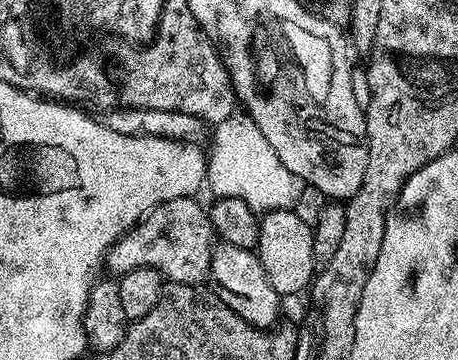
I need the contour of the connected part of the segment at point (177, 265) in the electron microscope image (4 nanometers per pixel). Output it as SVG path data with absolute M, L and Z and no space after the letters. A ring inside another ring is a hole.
M186 197L160 203L110 249L108 270L113 270L110 272L120 277L131 269L150 267L170 283L200 284L201 278L204 280L209 274L215 236L208 210L204 206L201 208L197 201L196 198Z

